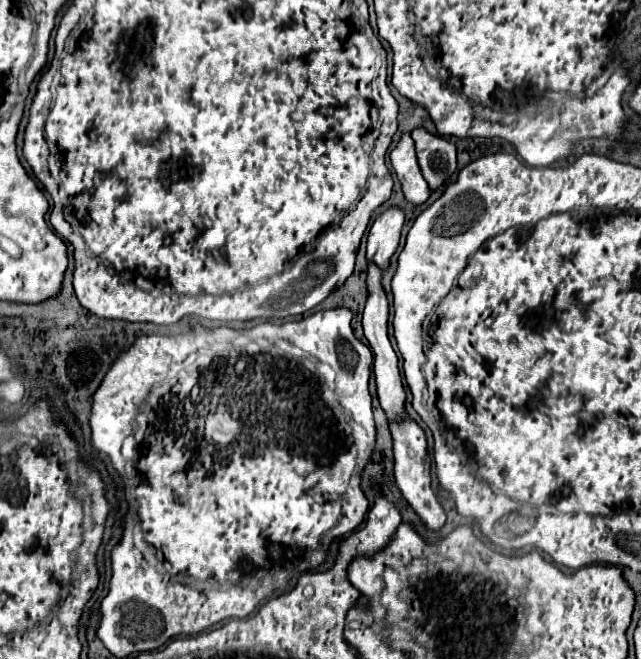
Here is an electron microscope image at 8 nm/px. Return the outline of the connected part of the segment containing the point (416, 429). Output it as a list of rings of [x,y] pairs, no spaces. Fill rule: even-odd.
[[[406,418],[398,424],[390,422],[390,430],[392,430],[392,438],[394,438],[394,458],[396,458],[394,476],[396,476],[396,484],[402,492],[402,496],[406,498],[406,502],[412,506],[412,510],[424,522],[424,526],[432,532],[438,532],[446,522],[446,512],[438,504],[438,500],[436,500],[436,496],[430,488],[430,456],[428,456],[428,450],[426,450],[426,436],[424,436],[422,428],[416,422],[412,422],[410,418]]]

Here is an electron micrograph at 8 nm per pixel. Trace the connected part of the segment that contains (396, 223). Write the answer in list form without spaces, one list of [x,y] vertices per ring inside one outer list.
[[[398,206],[384,210],[372,222],[368,232],[368,254],[366,254],[370,262],[374,262],[380,268],[388,266],[390,256],[398,248],[402,224],[404,224],[404,210]]]

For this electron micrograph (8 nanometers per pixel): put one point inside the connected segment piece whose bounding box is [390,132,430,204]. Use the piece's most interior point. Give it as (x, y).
(403, 159)

